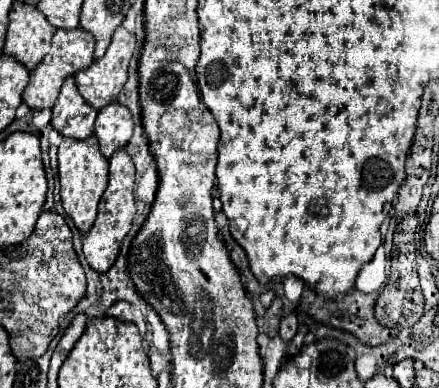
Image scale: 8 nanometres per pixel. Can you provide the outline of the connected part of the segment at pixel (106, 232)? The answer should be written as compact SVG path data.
M124 149L116 151L110 159L110 181L108 181L108 187L106 187L102 199L100 199L96 223L86 233L84 243L82 243L82 253L88 261L88 265L96 273L106 273L114 265L118 251L120 251L120 245L122 245L122 239L128 235L128 231L132 227L132 219L136 213L136 207L134 207L134 175L136 175L136 169L134 169L130 155Z

